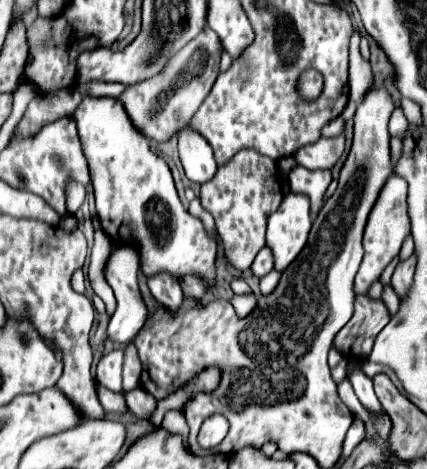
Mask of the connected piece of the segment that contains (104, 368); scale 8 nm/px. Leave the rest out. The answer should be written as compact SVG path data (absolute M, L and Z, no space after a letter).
M114 350L104 354L96 368L96 380L112 392L122 392L122 360L124 352Z

